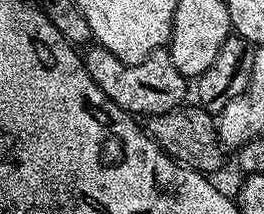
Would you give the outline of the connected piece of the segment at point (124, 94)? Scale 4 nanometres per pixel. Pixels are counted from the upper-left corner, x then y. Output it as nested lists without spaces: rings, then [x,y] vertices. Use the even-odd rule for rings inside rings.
[[[89,45],[84,48],[83,58],[87,73],[91,73],[91,81],[95,81],[95,85],[103,89],[105,96],[115,101],[115,105],[134,117],[162,115],[186,102],[187,80],[183,73],[179,73],[179,69],[175,69],[175,61],[171,61],[168,50],[151,53],[151,57],[147,57],[147,61],[139,65],[127,65],[116,59],[106,47]]]

